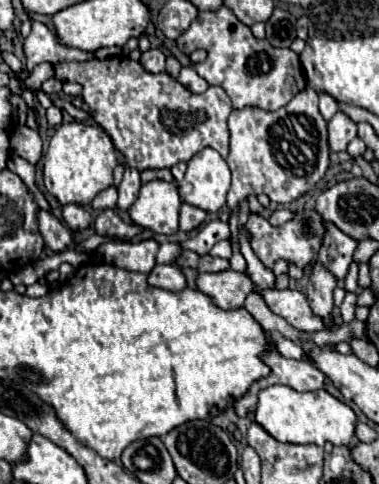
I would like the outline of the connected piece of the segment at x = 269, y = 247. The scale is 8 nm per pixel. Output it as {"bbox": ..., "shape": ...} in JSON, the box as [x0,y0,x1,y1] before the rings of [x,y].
{"bbox":[245,210,325,268],"shape":[[[301,210],[301,212],[295,212],[295,218],[291,222],[283,226],[271,226],[268,220],[251,212],[245,222],[245,230],[249,232],[249,242],[251,242],[253,252],[263,262],[265,268],[271,268],[277,260],[293,262],[295,266],[305,268],[313,260],[315,252],[319,252],[321,248],[323,234],[325,234],[325,222],[315,210]]]}

